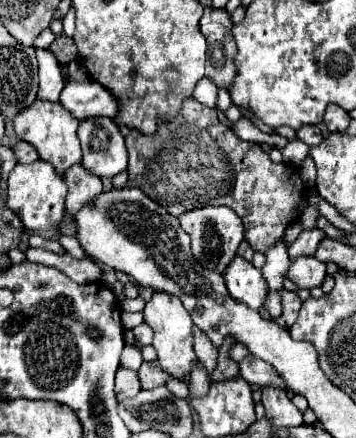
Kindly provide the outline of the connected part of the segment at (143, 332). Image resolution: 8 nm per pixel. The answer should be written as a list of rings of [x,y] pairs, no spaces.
[[[139,324],[137,328],[133,328],[133,332],[135,332],[135,336],[137,336],[139,344],[143,344],[143,346],[151,344],[151,338],[153,338],[153,330],[151,330],[147,324]]]

